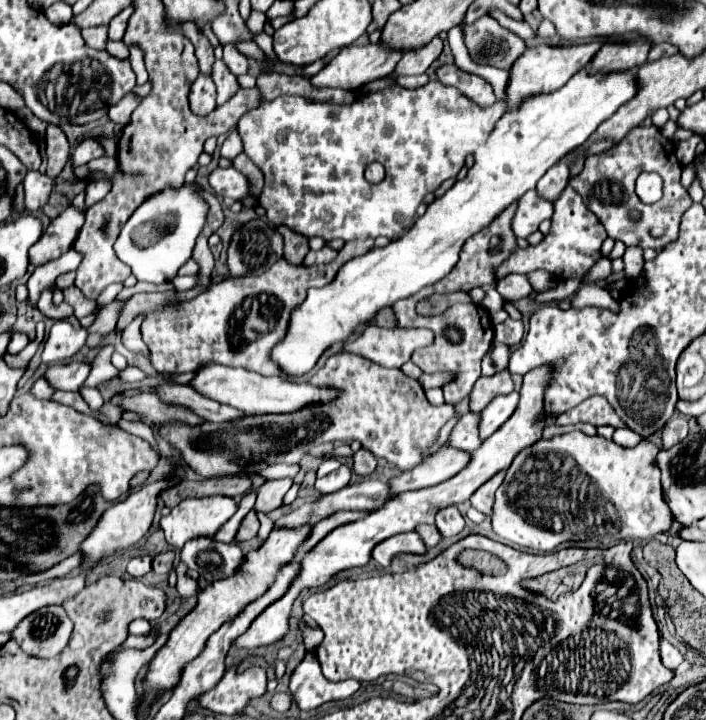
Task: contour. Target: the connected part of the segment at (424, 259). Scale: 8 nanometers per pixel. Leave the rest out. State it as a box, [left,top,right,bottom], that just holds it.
[271,70,639,376]

